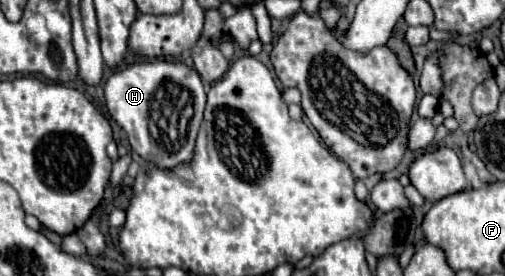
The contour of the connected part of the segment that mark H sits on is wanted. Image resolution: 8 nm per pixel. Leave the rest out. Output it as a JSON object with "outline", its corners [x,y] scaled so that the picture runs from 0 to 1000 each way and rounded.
{"outline":[[[323,214],[267,228],[212,286],[208,366],[216,417],[251,482],[263,547],[287,583],[319,612],[343,612],[382,576],[406,388],[406,322],[386,250]]]}

